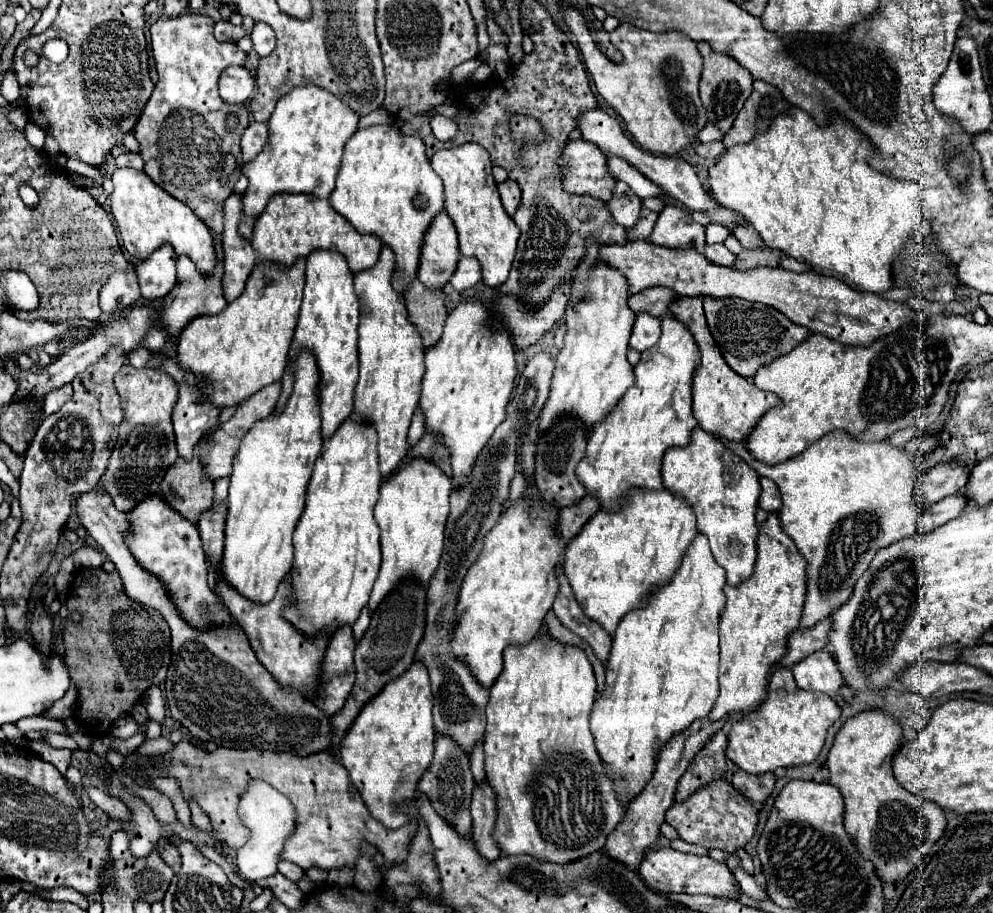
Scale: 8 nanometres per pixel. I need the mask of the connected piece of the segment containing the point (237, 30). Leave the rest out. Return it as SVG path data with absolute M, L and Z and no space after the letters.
M217 21L215 23L215 37L219 41L239 41L245 35L249 35L249 31L245 31L243 27L235 27L229 21Z

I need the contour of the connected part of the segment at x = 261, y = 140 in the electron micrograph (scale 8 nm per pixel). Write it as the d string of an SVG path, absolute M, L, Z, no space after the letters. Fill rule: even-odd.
M251 123L243 137L241 137L241 149L243 149L243 161L249 163L251 159L255 159L259 155L259 151L263 149L263 145L267 143L267 123Z

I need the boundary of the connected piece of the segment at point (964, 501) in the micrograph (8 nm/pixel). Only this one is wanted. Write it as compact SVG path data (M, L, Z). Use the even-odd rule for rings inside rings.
M955 493L943 501L937 501L935 505L927 507L919 515L919 533L929 533L929 531L945 525L947 521L955 519L967 505L971 505L971 501L963 493Z

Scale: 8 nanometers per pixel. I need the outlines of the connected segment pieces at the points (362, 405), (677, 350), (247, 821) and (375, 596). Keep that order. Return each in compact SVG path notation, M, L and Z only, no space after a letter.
M383 247L379 261L365 271L355 273L355 291L361 301L359 321L359 383L355 387L355 409L359 419L373 421L379 435L379 467L381 475L389 475L391 469L407 455L407 429L421 397L423 365L423 339L409 319L405 299L393 289L395 253L391 247Z
M665 313L661 317L659 341L641 353L641 361L635 365L637 383L627 389L619 403L597 423L587 441L587 451L577 465L577 477L585 485L587 493L599 497L605 509L617 505L617 499L631 487L659 489L661 487L661 463L663 455L673 445L687 445L691 429L697 421L691 413L693 375L699 367L699 347L679 319Z
M251 779L239 799L237 813L239 813L239 819L243 821L243 825L249 829L249 841L235 853L235 865L239 869L239 875L247 881L259 881L259 879L275 875L277 863L281 861L283 845L291 837L291 831L297 825L295 807L275 787L267 785L265 781Z
M421 457L407 461L407 465L381 481L375 519L381 529L383 559L369 599L371 613L403 577L413 575L425 585L429 583L443 553L443 527L449 515L451 489L451 479L437 465L431 465L431 461L423 461Z

